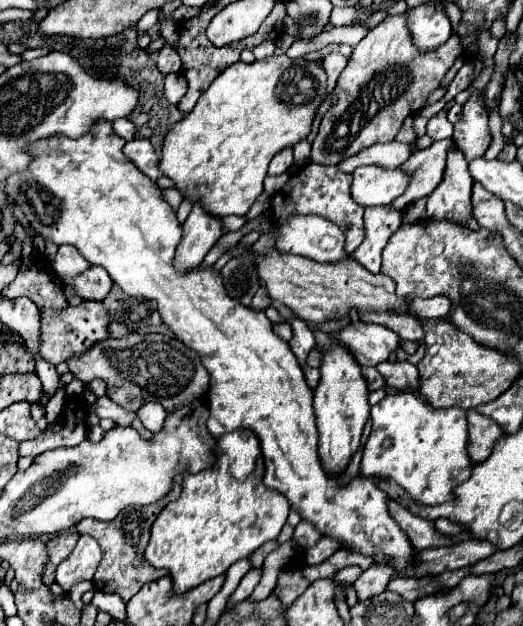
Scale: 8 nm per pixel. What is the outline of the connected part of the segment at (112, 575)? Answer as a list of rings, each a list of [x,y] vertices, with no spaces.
[[[178,476],[174,478],[172,490],[156,504],[150,506],[130,506],[130,510],[122,510],[122,514],[118,514],[118,518],[110,520],[110,522],[102,522],[102,520],[94,520],[94,518],[86,518],[82,522],[76,524],[78,534],[90,534],[98,540],[100,548],[102,548],[102,562],[94,574],[94,586],[100,592],[108,592],[108,594],[118,594],[122,598],[122,602],[126,604],[146,582],[158,580],[162,576],[166,576],[168,572],[164,568],[154,568],[144,560],[144,550],[148,546],[150,540],[150,526],[154,522],[154,518],[158,516],[158,512],[174,498],[178,498],[180,494],[180,482]]]

